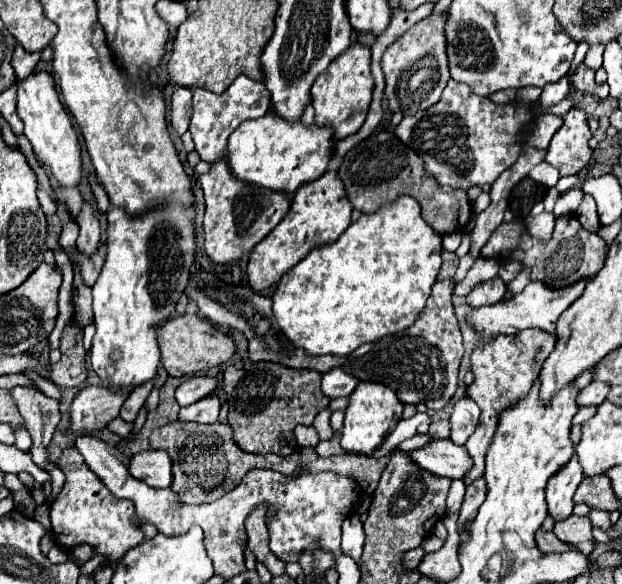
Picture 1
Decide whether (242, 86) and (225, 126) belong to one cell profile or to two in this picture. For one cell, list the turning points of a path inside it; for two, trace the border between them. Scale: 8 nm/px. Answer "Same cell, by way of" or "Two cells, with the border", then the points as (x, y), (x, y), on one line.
Same cell, by way of (230, 101), (228, 110)

